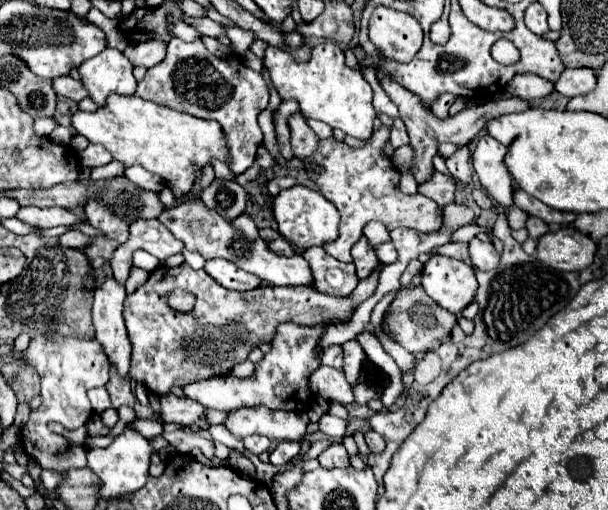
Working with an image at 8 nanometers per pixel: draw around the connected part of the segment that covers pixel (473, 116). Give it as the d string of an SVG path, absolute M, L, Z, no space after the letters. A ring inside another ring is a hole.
M354 50L354 54L356 54L356 58L358 58L360 62L370 64L370 66L376 70L380 86L382 86L384 92L390 96L390 100L398 106L400 118L402 118L402 122L406 124L406 130L408 130L408 134L410 134L410 144L412 144L414 150L416 150L416 160L414 160L416 170L414 170L414 178L416 178L418 182L424 182L424 180L434 172L434 168L432 168L432 158L438 154L438 144L440 144L440 142L456 142L456 144L460 144L460 142L472 142L490 118L500 116L500 114L510 114L510 112L524 112L524 110L528 110L528 108L532 108L532 106L530 106L526 100L522 100L522 98L500 98L500 100L492 100L492 102L486 102L486 104L480 104L480 106L474 106L474 108L466 108L466 110L462 110L462 112L458 112L456 116L450 116L450 118L446 118L446 120L438 120L436 116L432 116L430 108L426 108L426 106L420 102L418 96L414 96L412 92L408 92L408 90L404 90L402 86L398 86L388 74L380 74L380 71L376 69L379 64L377 60L368 58L362 50Z

